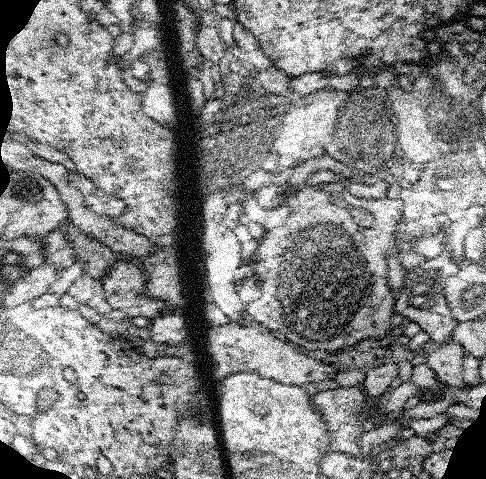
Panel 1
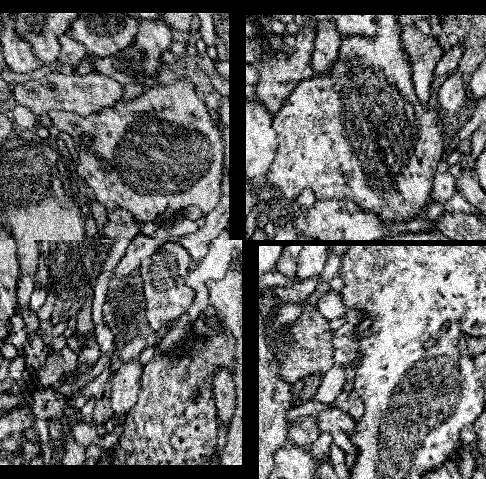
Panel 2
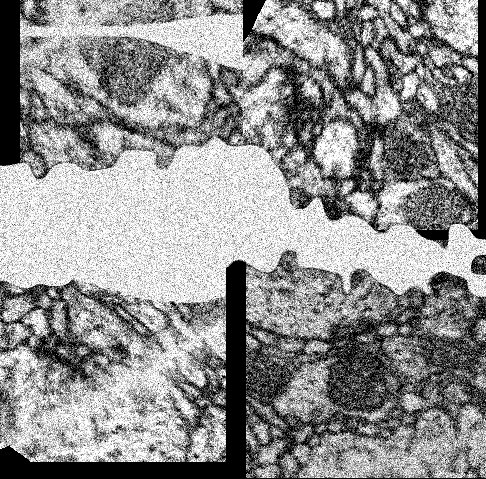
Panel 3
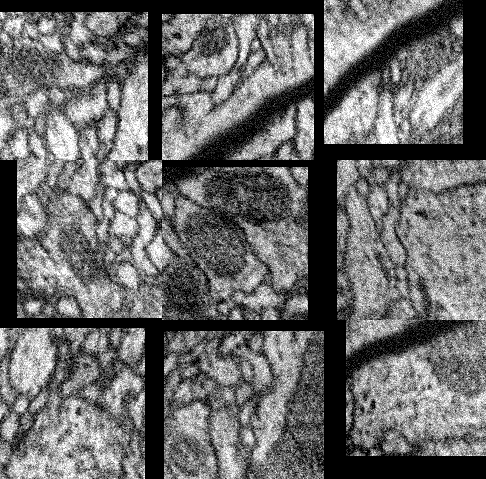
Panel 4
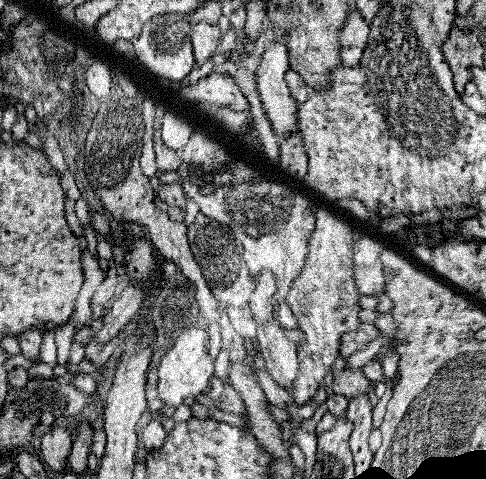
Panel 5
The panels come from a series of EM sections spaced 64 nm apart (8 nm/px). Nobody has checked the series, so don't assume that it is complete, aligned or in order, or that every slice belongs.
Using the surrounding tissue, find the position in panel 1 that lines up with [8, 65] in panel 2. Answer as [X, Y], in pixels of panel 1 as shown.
[471, 205]

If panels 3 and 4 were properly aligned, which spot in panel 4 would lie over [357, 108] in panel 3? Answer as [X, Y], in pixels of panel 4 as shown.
[0, 362]

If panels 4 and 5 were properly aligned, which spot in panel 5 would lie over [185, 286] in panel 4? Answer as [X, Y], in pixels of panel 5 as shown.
[185, 298]

